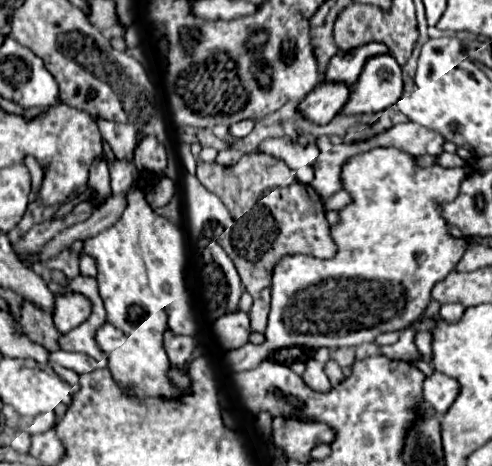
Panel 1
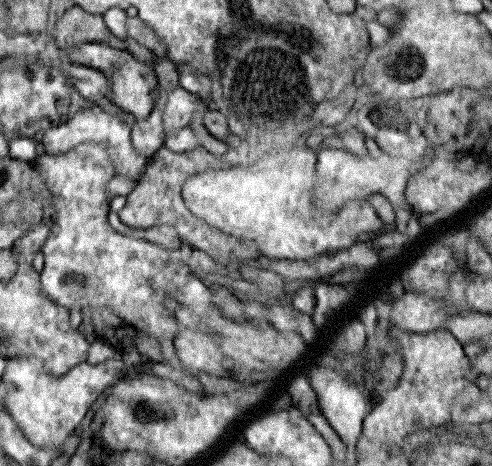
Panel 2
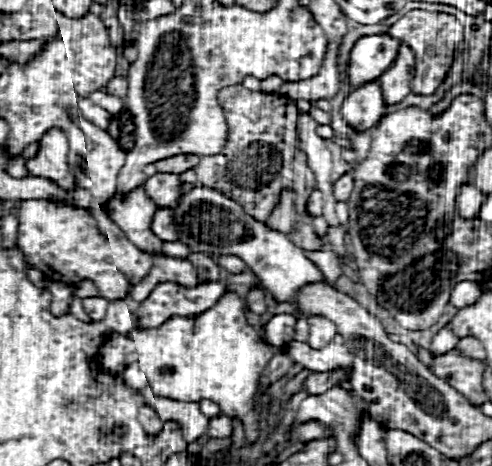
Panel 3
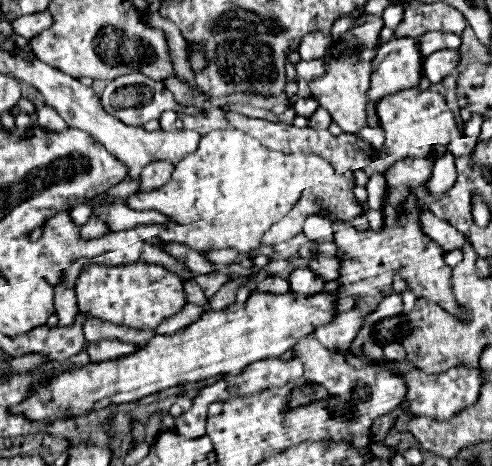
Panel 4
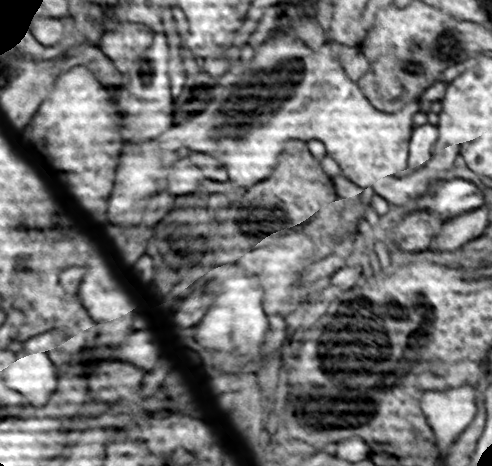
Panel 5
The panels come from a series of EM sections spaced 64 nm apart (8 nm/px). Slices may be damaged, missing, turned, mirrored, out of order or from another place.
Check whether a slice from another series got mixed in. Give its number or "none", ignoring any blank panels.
none

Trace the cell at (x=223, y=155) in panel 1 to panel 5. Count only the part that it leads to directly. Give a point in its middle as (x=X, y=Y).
(x=323, y=269)

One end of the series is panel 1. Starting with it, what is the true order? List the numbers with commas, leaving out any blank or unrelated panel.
1, 3, 5, 2, 4

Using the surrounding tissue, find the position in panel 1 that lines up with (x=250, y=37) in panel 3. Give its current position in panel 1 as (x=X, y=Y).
(x=397, y=217)

